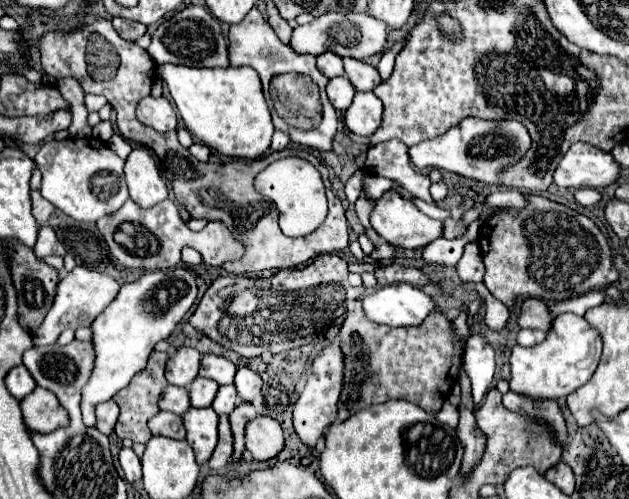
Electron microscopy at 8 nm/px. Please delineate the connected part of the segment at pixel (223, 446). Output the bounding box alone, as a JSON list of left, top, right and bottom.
[209,416,233,470]

